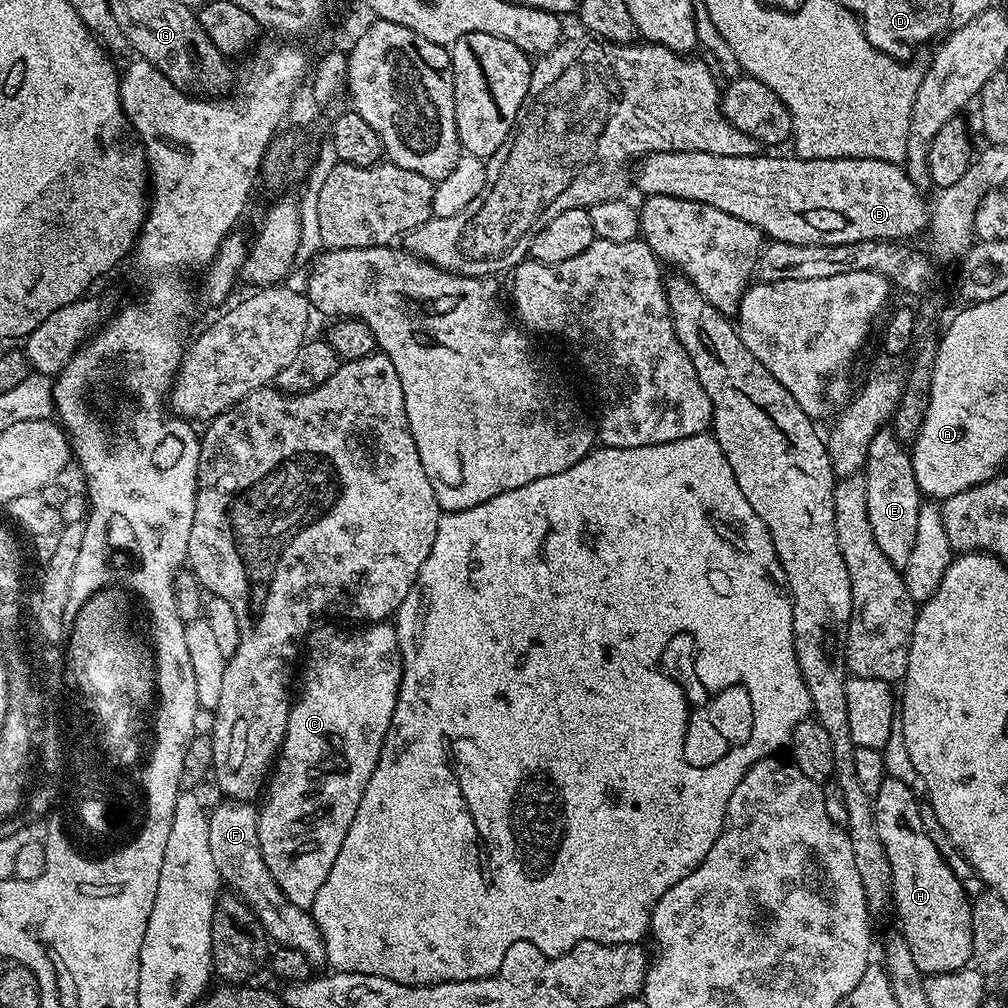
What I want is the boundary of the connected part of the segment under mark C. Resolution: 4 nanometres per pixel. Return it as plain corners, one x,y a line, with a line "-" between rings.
328,622
323,626
313,627
306,637
306,655
302,660
304,685
301,688
299,685
298,699
289,707
284,741
280,743
278,759
275,761
274,771
271,773
270,783
263,797
264,805
259,805
258,808
258,842
262,846
262,858
270,874
274,874
274,882
278,882
282,894
286,894
286,898
294,906
306,909
311,909
314,898
318,898
318,890
322,890
322,882
326,882
326,874
330,874
330,866
334,866
334,858
338,858
338,850
342,850
342,842
346,842
350,822
354,822
354,814
358,814
362,794
366,794
366,782
370,782
370,774
374,774
374,766
378,762
384,739
390,730
390,722
394,718
394,706
398,702
400,679
404,673
404,658
400,655
395,623
372,622
367,626
353,627
356,628
353,632
347,632
344,628
335,628
332,624
335,623

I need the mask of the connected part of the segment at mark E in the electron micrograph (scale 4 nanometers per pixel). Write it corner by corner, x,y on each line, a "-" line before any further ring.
891,430
874,434
864,459
862,475
866,478
866,514
870,514
870,530
882,554
898,569
904,569
914,550
915,532
918,530
918,510
922,493
918,478
914,478
911,451

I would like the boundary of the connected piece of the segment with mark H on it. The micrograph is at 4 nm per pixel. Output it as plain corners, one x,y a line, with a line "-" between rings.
885,775
882,786
878,786
872,801
874,806
874,822
878,822
878,838
882,838
882,846
886,846
886,858
890,858
892,871
892,898
894,912
900,915
899,931
904,933
910,946
910,954
914,954
914,962
918,970
927,975
953,972
965,967
972,958
972,927
970,926
969,893
964,893
956,872
944,861
938,845
932,841
928,828
924,825
924,816
920,813
920,804
916,801
913,785

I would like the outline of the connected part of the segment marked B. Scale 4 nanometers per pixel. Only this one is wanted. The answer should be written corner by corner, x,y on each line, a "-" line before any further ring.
682,150
681,152
651,152
649,156
639,157
634,168
634,188
644,192
645,197
669,196
670,198
682,198
715,206
718,210
726,210
726,214
734,214
734,218
742,218
742,222
750,222
769,241
781,240
782,242
794,242
795,244
841,244
842,242
862,242
863,240
891,240
904,242
907,236
916,236
923,228
930,224
930,204
924,201
925,193
908,177
903,167
890,162
882,162
874,158
838,158
837,160
801,160
795,154
789,156
743,156
742,158
730,158
726,154
706,154
694,150

